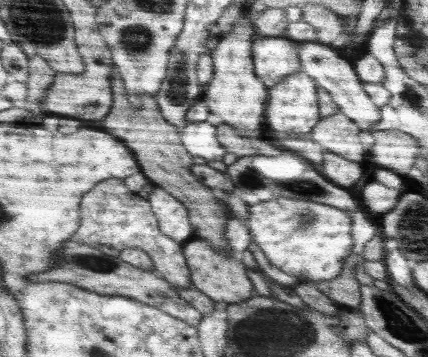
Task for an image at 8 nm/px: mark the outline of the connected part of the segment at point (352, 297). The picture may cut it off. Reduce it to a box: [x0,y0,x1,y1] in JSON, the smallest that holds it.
[315,253,365,308]

